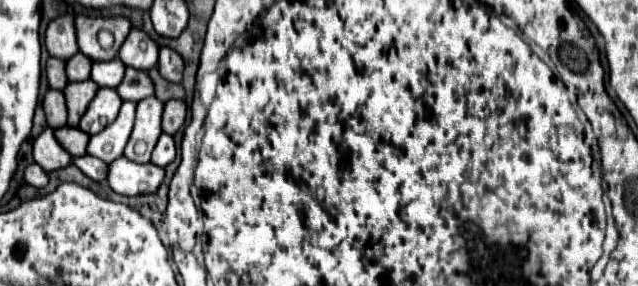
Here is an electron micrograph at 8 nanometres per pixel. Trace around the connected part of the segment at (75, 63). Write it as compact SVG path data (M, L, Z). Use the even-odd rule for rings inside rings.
M82 52L74 54L70 60L66 60L66 74L70 82L82 82L90 78L90 64L92 60L84 56Z

